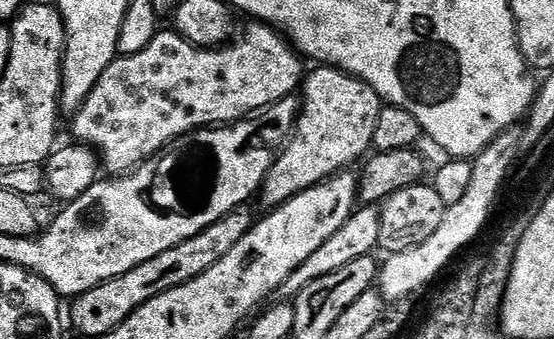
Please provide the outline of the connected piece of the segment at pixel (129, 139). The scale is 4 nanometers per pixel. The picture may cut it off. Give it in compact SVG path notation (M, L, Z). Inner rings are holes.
M249 23L249 26L240 33L232 43L226 43L215 49L201 49L198 45L193 45L185 37L180 37L175 31L159 31L155 35L155 39L151 39L151 43L147 43L147 47L143 47L143 51L139 51L135 55L127 55L126 57L118 56L107 67L107 71L103 71L103 75L99 75L99 83L95 83L95 87L91 91L91 95L87 95L87 99L81 104L81 108L77 110L73 121L73 133L78 142L88 145L94 150L99 158L100 164L103 166L104 172L109 175L124 175L133 172L139 168L145 161L157 156L162 149L165 149L171 142L177 138L195 132L196 129L204 129L206 127L228 127L237 121L244 121L247 117L260 114L262 109L266 109L269 105L279 103L279 99L284 97L292 97L302 88L303 78L306 76L306 62L300 53L273 28L272 25L263 25L260 23Z

